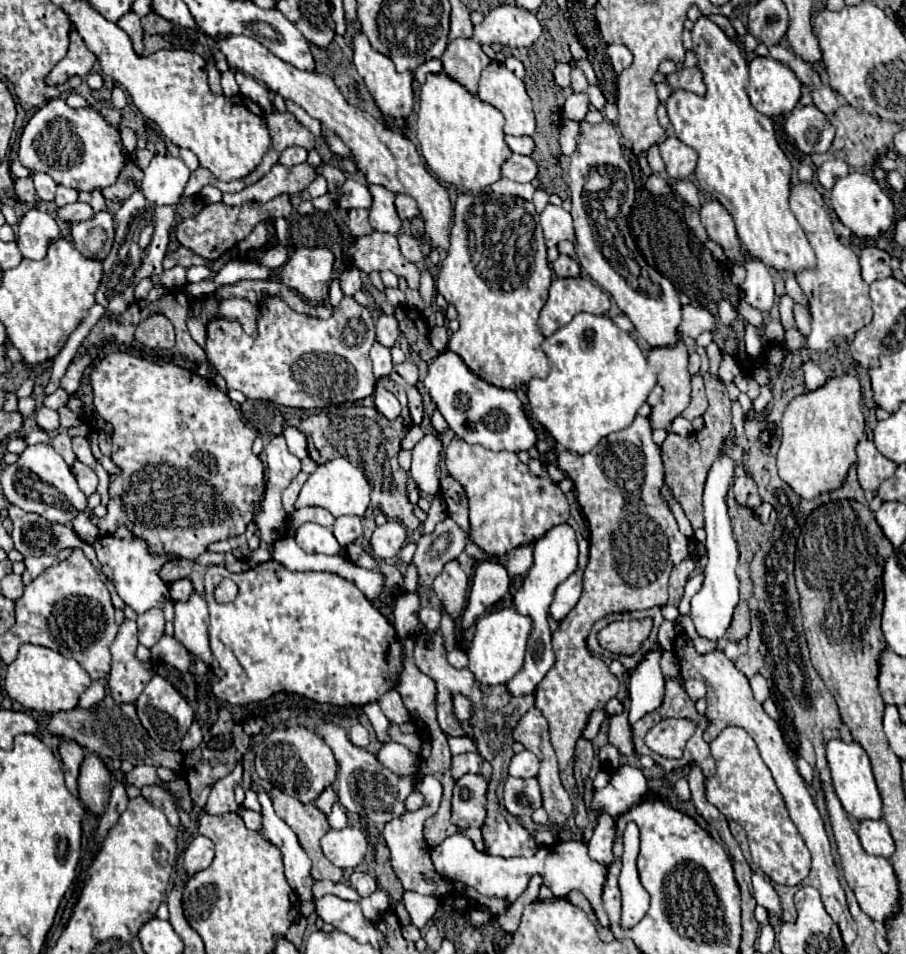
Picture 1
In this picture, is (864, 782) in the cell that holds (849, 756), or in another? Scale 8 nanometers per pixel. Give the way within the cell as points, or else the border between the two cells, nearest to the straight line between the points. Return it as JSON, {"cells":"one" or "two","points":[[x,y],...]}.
{"cells":"one","points":[[854,769]]}

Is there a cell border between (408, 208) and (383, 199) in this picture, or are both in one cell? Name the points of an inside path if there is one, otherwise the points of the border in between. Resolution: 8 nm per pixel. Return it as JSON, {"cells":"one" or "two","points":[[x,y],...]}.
{"cells":"two","points":[[396,194],[395,207],[397,210],[397,214],[401,218],[401,221],[403,223]]}

